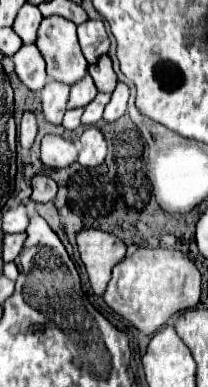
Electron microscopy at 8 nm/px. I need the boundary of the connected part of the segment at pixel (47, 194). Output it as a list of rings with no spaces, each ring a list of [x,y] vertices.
[[[38,174],[32,178],[32,200],[34,202],[50,202],[56,196],[56,182],[46,176],[46,174]]]

